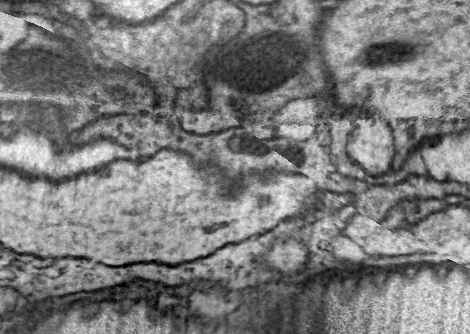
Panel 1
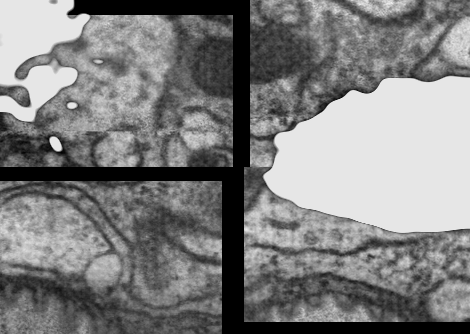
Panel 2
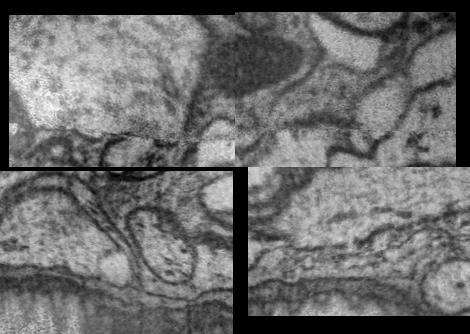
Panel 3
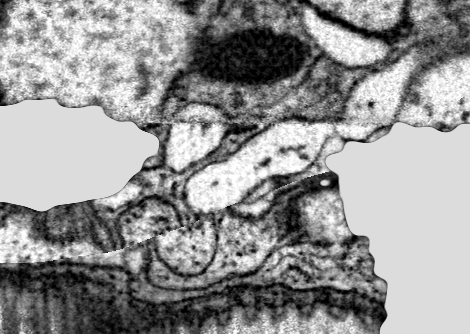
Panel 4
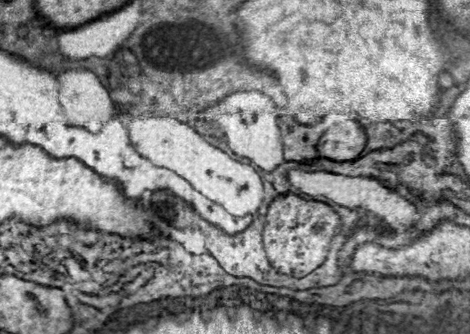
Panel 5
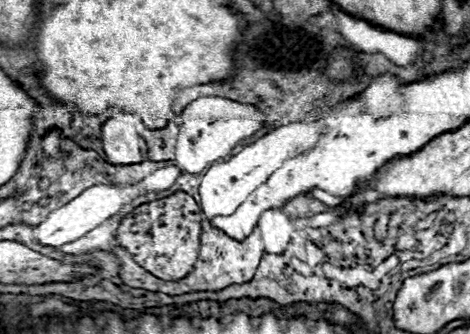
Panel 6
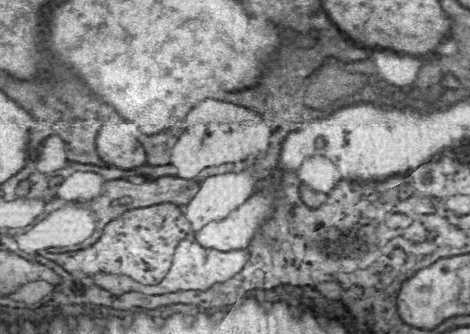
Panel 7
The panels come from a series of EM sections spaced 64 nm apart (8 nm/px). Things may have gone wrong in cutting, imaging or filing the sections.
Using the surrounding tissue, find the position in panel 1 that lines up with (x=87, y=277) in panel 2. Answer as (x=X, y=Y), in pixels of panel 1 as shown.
(x=362, y=260)

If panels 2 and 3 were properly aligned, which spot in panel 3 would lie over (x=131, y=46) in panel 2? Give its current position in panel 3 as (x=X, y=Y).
(x=139, y=43)

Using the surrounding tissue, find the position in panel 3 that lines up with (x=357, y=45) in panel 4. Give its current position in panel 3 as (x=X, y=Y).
(x=364, y=49)

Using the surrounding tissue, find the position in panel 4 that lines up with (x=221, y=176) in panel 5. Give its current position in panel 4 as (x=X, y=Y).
(x=226, y=182)

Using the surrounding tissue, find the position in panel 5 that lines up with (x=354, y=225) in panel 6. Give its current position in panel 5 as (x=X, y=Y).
(x=111, y=234)

